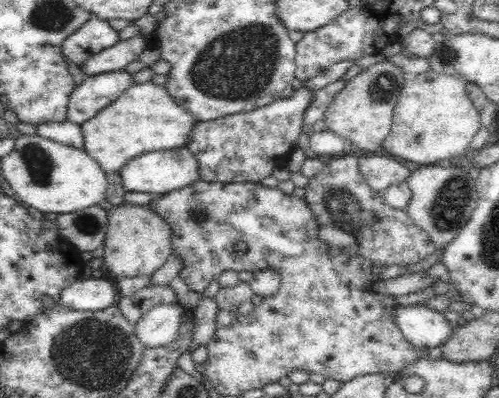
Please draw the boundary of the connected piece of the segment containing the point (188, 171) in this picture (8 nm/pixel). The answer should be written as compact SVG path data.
M185 146L138 155L126 163L119 173L127 191L142 191L149 194L165 194L200 181L198 161Z

